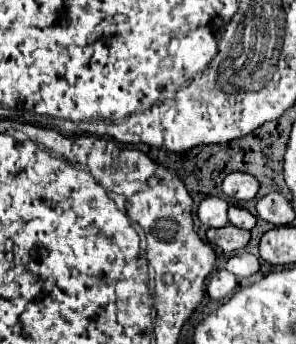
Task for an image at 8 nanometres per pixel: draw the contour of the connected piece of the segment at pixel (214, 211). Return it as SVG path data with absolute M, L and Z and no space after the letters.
M207 196L201 200L201 204L197 208L197 216L199 216L201 224L207 228L221 228L221 226L229 224L227 208L229 208L229 204L223 198Z

